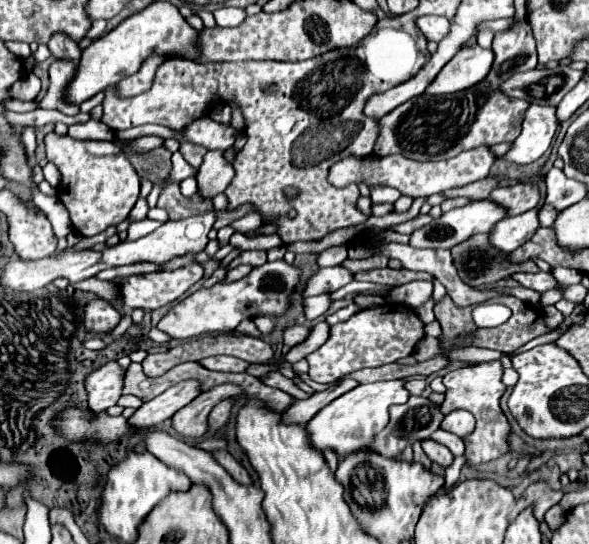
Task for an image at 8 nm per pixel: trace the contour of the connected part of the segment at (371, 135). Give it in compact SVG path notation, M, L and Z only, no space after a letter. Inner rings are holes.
M363 46L355 48L339 48L333 52L327 52L323 56L315 56L313 60L305 62L225 62L225 64L195 64L191 60L183 58L171 58L169 62L163 62L155 74L151 90L119 100L115 96L115 90L105 90L105 102L103 102L103 118L111 130L127 130L131 126L141 126L147 122L169 126L175 132L181 132L191 122L203 118L209 114L209 108L213 102L235 102L235 106L243 112L243 132L247 136L247 142L243 150L235 158L235 178L223 192L227 196L227 210L235 210L237 206L251 204L265 222L277 226L277 234L281 242L293 244L299 240L311 242L311 240L323 240L327 234L359 226L367 220L367 216L355 208L355 200L359 198L357 184L349 184L345 188L335 188L327 182L329 168L339 162L341 158L347 158L349 154L365 158L365 154L373 152L377 134L379 134L379 120L369 118L363 114L365 102L369 96L385 92L393 88L393 72L383 72L383 68L369 68L365 64L365 52ZM297 186L299 196L295 202L289 202L283 196L283 188ZM295 208L299 216L289 218L287 212Z

